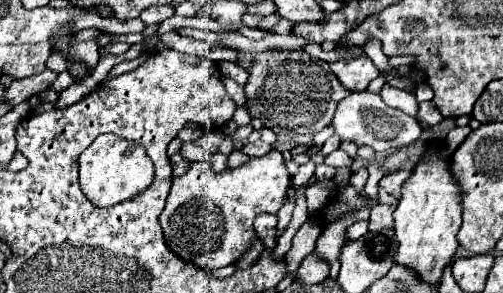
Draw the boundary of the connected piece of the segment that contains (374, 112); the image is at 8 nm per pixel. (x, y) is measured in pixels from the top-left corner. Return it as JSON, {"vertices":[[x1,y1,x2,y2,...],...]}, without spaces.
{"vertices":[[372,91,352,93,350,97,342,99,332,117,332,127,334,127,334,135,338,135,342,141,352,141,358,147,368,145,380,153,386,153,390,149,398,149,398,147,406,147,412,141,416,141,422,133,422,127,414,117,406,115,400,109,388,107,382,101,382,97]]}

